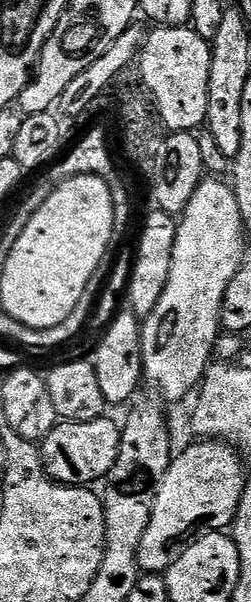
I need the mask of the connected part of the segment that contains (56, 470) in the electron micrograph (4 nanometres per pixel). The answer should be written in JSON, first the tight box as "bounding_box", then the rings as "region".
{"bounding_box":[40,416,121,486],"region":[[[108,416],[94,421],[61,421],[40,442],[41,462],[47,475],[60,485],[92,486],[108,477],[115,459],[119,459],[121,425],[109,421]]]}

